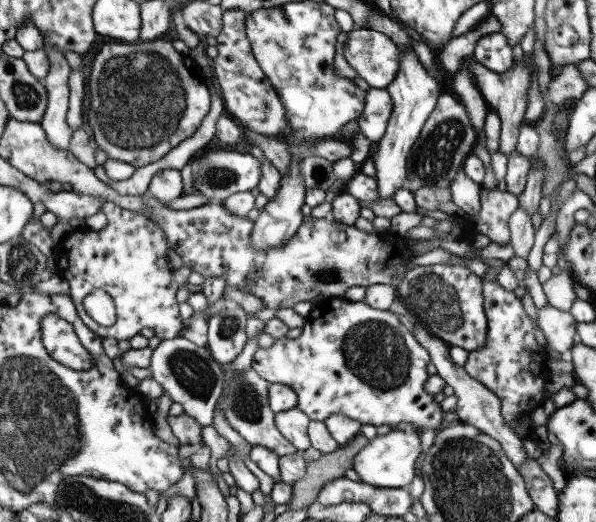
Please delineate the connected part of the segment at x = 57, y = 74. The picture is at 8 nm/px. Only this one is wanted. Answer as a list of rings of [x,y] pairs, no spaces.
[[[51,45],[44,49],[48,58],[48,71],[42,85],[46,92],[46,108],[39,126],[45,132],[47,142],[57,150],[68,150],[71,129],[67,127],[65,114],[68,108],[69,67],[63,53]]]

